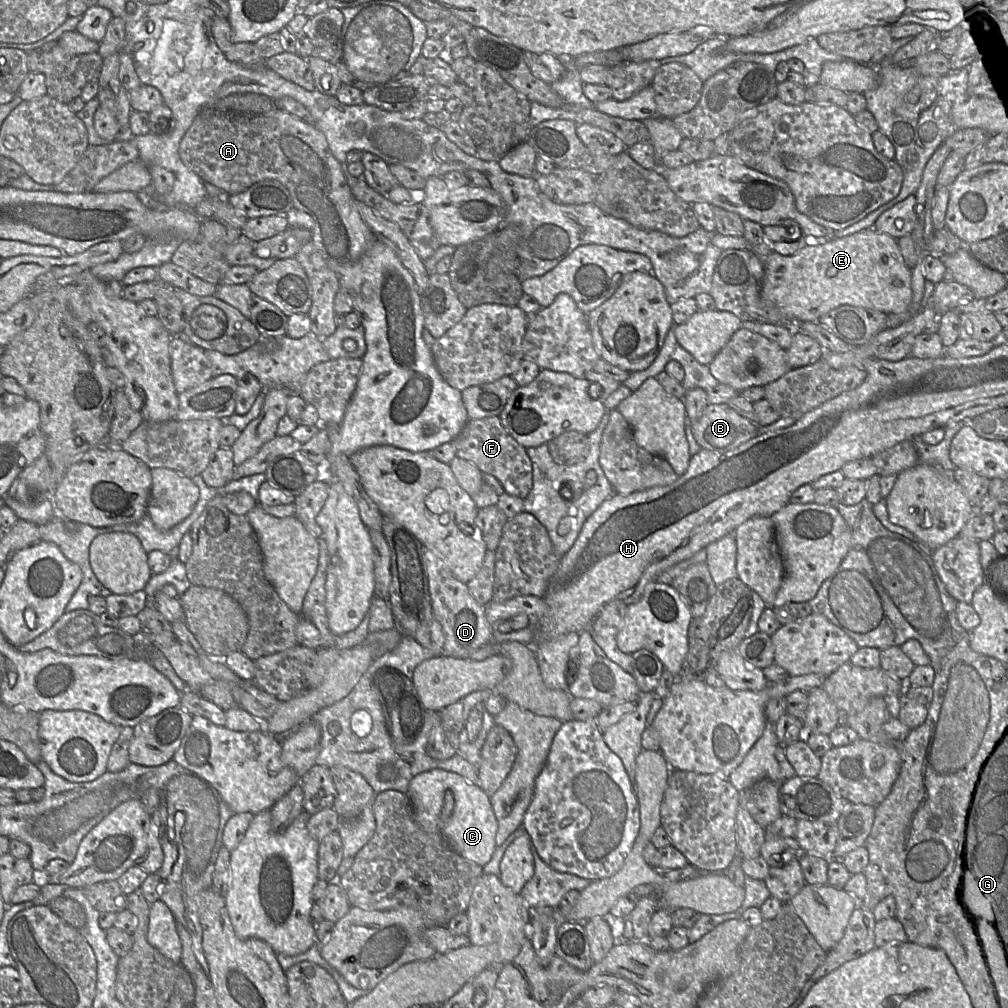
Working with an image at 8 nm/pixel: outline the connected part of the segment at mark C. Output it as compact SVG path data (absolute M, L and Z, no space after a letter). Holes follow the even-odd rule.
M436 768L421 772L414 776L409 783L406 794L411 800L418 824L425 831L439 833L455 852L482 867L491 860L498 847L495 841L498 823L491 805L490 796L478 785L468 782L455 772ZM447 792L451 792L454 797L454 808L450 813L444 812L445 796Z

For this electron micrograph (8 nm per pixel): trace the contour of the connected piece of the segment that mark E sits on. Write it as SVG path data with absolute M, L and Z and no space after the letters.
M874 227L824 243L808 243L797 253L787 256L771 252L764 260L761 282L762 296L773 302L783 313L795 321L815 321L825 313L842 305L863 307L890 313L903 313L912 307L912 269L907 266L897 239L878 232Z

